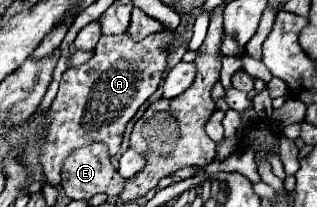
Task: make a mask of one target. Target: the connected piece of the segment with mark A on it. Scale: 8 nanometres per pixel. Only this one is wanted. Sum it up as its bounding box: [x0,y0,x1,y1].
[41,31,173,185]

